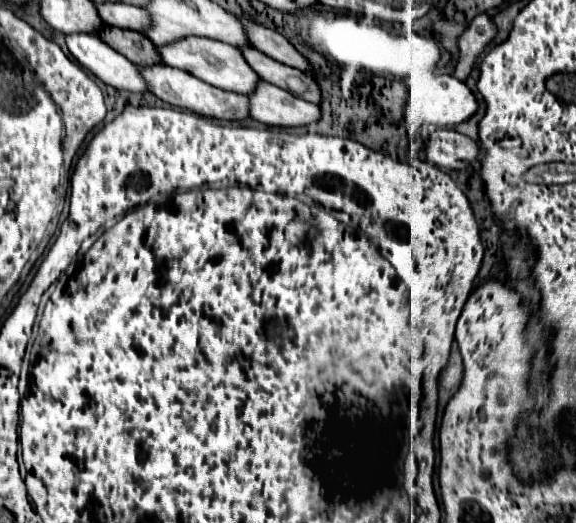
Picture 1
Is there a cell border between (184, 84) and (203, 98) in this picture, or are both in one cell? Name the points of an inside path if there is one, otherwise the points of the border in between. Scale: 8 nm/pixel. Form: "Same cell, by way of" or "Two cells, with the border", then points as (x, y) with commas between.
Same cell, by way of (202, 97)

